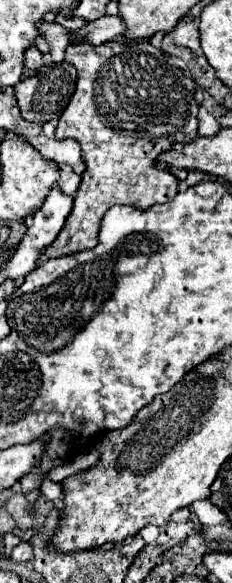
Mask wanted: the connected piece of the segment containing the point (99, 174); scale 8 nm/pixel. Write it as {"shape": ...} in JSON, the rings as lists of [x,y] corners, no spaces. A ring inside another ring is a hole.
{"shape":[[[136,39],[136,41],[106,41],[106,43],[98,45],[98,47],[94,47],[94,45],[90,45],[90,43],[70,43],[70,45],[66,47],[66,61],[76,67],[76,71],[78,71],[78,83],[76,83],[76,91],[74,91],[74,95],[72,95],[68,107],[64,109],[62,117],[58,119],[58,125],[56,125],[56,139],[76,139],[76,141],[82,145],[82,157],[84,157],[84,161],[86,161],[86,171],[82,173],[82,183],[80,183],[80,187],[78,187],[78,191],[76,191],[74,207],[72,207],[72,211],[70,211],[70,215],[68,215],[68,219],[66,219],[66,223],[64,223],[60,235],[56,237],[56,243],[52,243],[52,245],[46,249],[46,253],[44,253],[42,259],[62,257],[62,255],[78,253],[78,251],[84,251],[84,249],[92,249],[92,247],[98,243],[100,221],[102,221],[104,213],[106,213],[112,205],[118,205],[118,203],[120,203],[120,205],[134,205],[134,207],[140,207],[140,209],[148,209],[148,207],[154,205],[154,203],[168,203],[168,201],[178,193],[178,179],[176,179],[172,173],[168,173],[168,171],[156,169],[156,157],[158,157],[160,153],[168,151],[174,143],[180,143],[180,141],[186,141],[186,139],[194,137],[196,131],[198,131],[198,117],[196,117],[196,115],[198,115],[198,107],[200,107],[200,105],[198,105],[196,97],[194,97],[194,93],[196,93],[196,83],[194,83],[194,79],[188,77],[182,69],[170,65],[168,59],[166,59],[166,53],[164,53],[162,49],[152,47],[148,39]],[[152,129],[180,129],[180,131],[170,133],[170,135],[156,137],[156,135],[152,133]]]}

